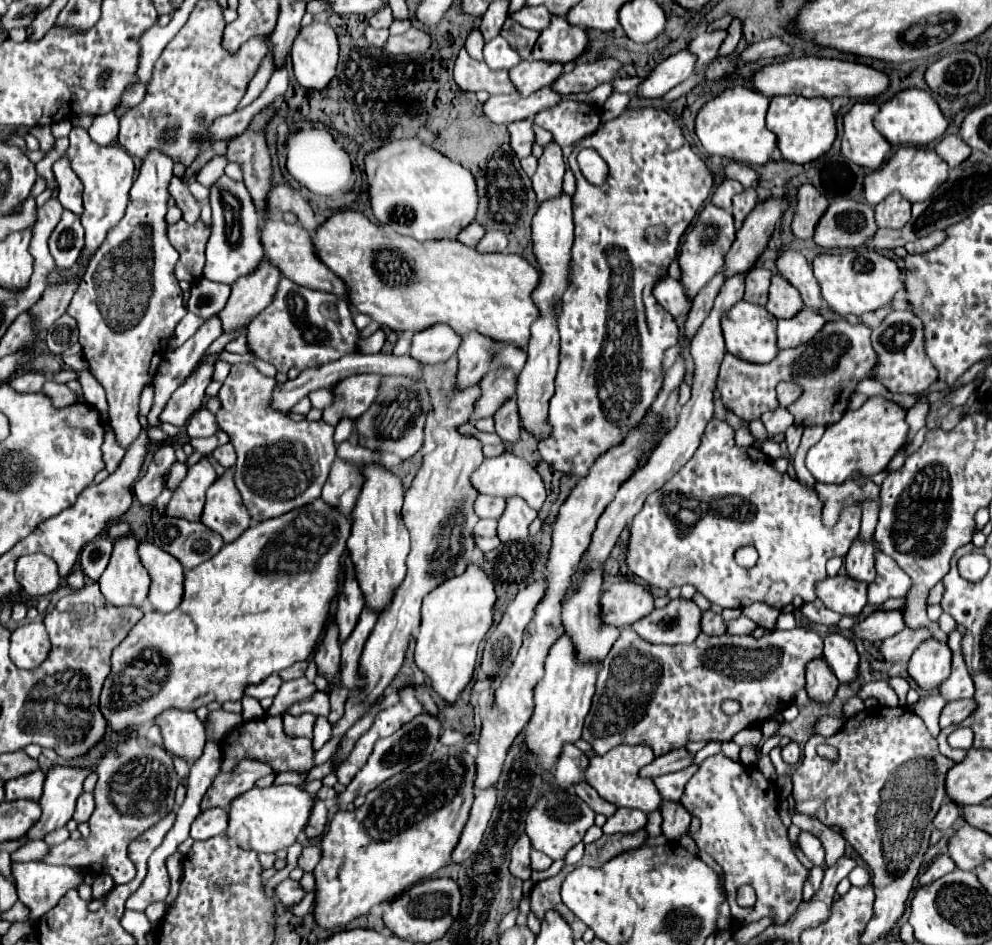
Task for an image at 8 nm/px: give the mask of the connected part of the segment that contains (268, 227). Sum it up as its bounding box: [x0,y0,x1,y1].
[261,221,347,299]

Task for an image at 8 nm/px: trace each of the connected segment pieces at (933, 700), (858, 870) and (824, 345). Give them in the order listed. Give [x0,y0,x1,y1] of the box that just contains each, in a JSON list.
[[911,693,945,738],[849,865,869,887],[717,319,877,427]]

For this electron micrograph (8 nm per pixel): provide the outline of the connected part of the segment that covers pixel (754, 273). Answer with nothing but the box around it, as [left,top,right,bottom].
[743,267,773,305]

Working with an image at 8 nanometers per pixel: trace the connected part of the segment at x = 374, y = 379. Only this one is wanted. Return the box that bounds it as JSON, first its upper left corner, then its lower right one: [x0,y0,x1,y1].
[323,373,381,425]

